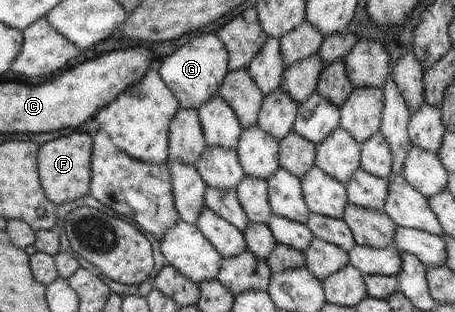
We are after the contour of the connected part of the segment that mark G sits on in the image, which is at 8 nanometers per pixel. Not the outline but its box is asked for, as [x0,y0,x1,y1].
[159,32,229,111]

